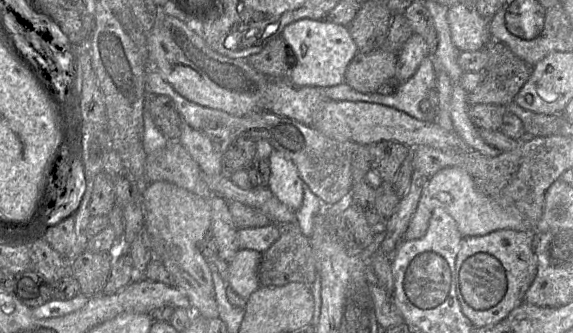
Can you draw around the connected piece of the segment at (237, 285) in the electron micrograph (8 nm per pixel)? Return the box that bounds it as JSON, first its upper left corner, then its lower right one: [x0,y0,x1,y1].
[228,249,262,300]

